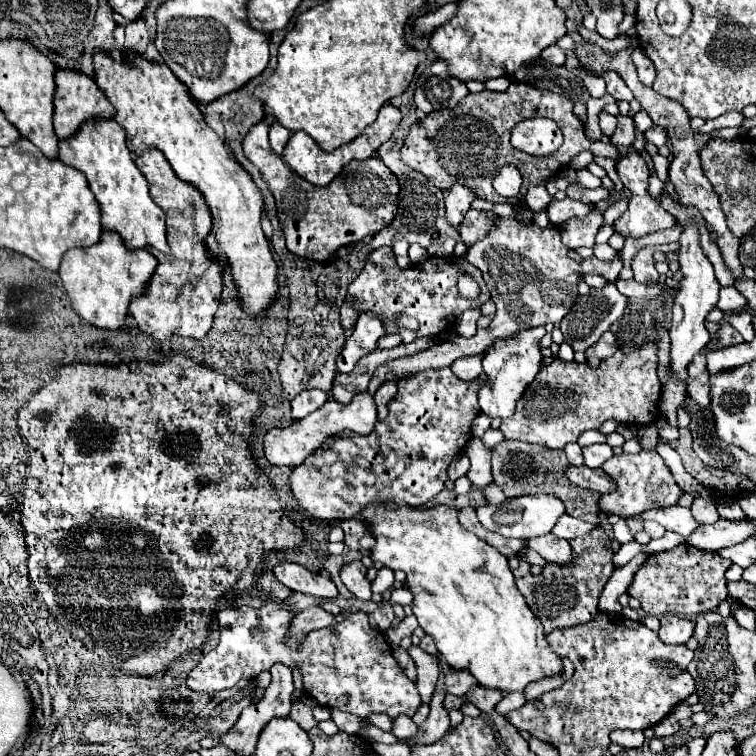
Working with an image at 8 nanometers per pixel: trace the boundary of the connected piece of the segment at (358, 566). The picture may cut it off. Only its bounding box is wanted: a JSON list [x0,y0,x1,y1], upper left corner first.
[341,561,371,599]

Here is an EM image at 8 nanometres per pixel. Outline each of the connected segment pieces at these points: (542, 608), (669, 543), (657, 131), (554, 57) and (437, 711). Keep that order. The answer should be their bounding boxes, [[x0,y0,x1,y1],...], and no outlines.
[[517,529,615,635],[643,531,685,553],[645,125,669,147],[541,45,565,65],[407,691,449,747]]

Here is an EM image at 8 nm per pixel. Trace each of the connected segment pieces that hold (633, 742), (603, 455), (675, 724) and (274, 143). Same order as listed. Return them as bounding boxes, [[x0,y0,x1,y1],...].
[[611,731,645,749],[583,443,613,469],[653,715,681,739],[269,121,291,155]]

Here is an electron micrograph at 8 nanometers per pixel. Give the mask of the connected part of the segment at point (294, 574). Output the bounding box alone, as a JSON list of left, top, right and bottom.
[275,561,337,599]

